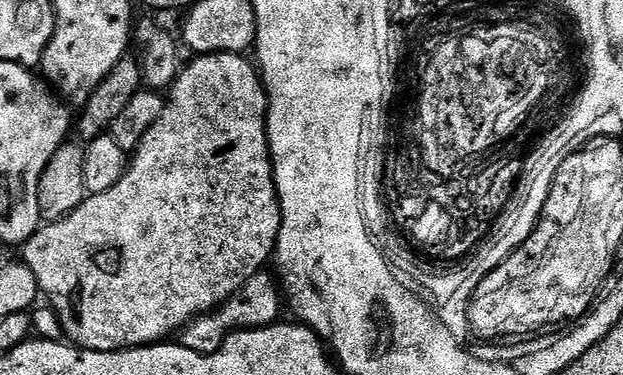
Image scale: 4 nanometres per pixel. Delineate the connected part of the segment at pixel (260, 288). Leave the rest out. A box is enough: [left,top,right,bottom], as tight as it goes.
[180,269,282,355]

